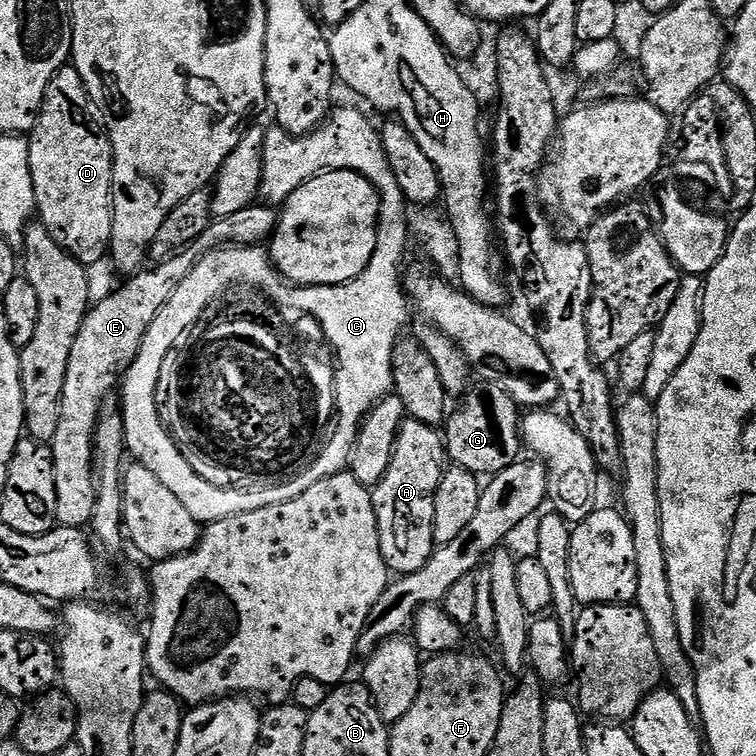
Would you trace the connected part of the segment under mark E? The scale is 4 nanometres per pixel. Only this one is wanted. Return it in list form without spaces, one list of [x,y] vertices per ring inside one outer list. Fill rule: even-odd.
[[[253,202],[235,214],[213,219],[202,234],[182,254],[174,254],[166,262],[129,275],[124,285],[117,287],[108,296],[97,299],[91,305],[82,322],[82,330],[78,330],[78,338],[74,338],[74,346],[70,350],[70,366],[66,366],[66,386],[62,386],[62,415],[58,418],[58,431],[51,442],[52,461],[54,462],[54,486],[58,494],[58,510],[56,523],[62,528],[79,528],[91,525],[94,506],[96,505],[96,466],[92,443],[96,437],[96,423],[105,411],[104,399],[117,391],[122,377],[134,362],[138,350],[142,346],[142,338],[146,338],[146,330],[150,330],[150,322],[158,318],[158,310],[170,302],[174,290],[182,286],[182,282],[192,273],[192,267],[203,260],[210,252],[228,245],[260,246],[271,237],[276,230],[278,212],[275,207],[263,202]]]

